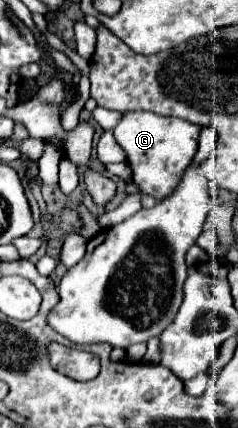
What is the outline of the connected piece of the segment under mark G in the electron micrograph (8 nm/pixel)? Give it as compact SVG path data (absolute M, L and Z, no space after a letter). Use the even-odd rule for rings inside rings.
M131 111L125 113L119 125L115 127L113 135L117 143L127 153L127 161L133 169L133 183L147 195L153 195L155 199L167 197L173 187L179 183L185 167L195 155L197 139L199 139L199 127L179 119L179 117L161 117L149 111Z

